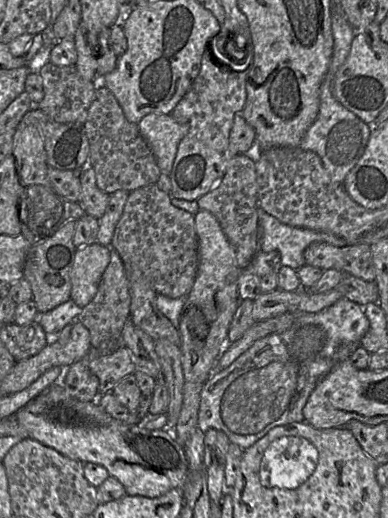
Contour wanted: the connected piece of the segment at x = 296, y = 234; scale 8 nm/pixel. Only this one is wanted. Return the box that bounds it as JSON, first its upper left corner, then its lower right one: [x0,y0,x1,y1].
[258,207,348,270]

